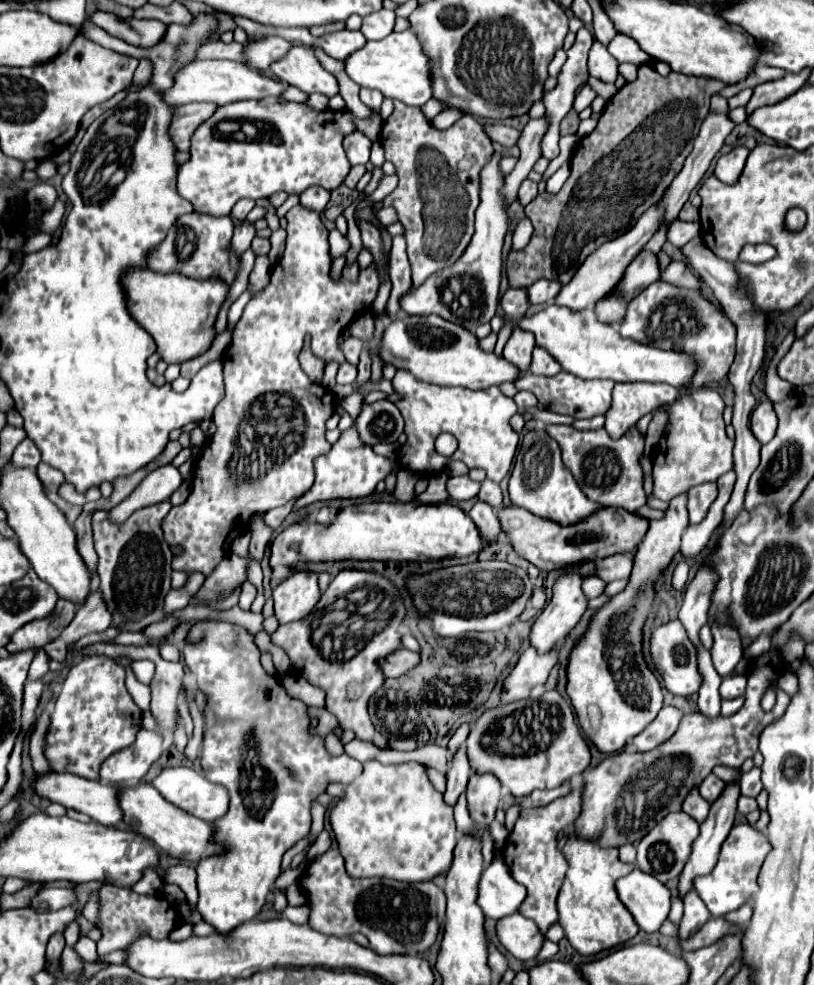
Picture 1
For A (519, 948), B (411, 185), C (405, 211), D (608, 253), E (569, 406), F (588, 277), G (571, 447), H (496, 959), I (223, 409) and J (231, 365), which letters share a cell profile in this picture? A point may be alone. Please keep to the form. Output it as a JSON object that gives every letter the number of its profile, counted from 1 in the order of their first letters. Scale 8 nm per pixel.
{"A":1,"B":2,"C":2,"D":3,"E":4,"F":3,"G":5,"H":6,"I":7,"J":7}

